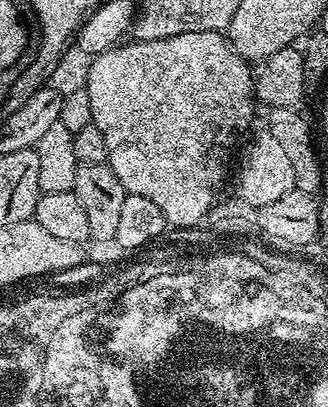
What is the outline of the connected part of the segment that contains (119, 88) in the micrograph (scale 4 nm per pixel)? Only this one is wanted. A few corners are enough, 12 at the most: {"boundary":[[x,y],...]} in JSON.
{"boundary":[[220,31],[91,58],[125,193],[196,227],[249,132]]}

